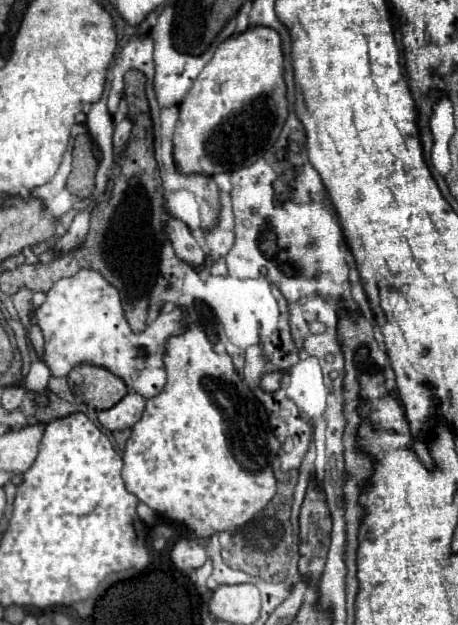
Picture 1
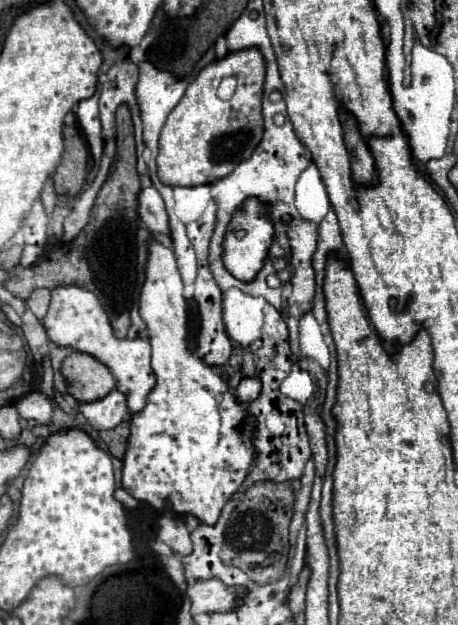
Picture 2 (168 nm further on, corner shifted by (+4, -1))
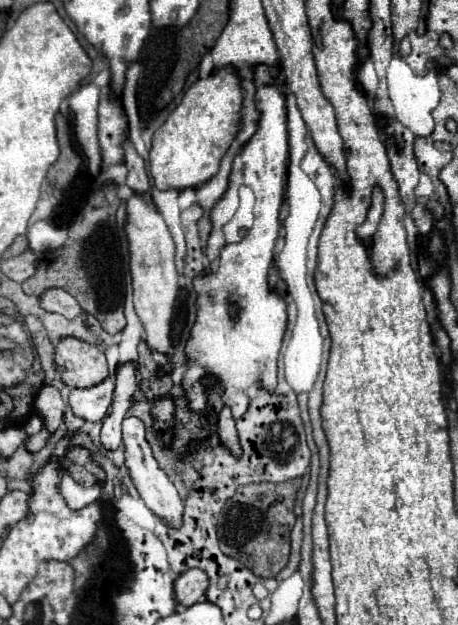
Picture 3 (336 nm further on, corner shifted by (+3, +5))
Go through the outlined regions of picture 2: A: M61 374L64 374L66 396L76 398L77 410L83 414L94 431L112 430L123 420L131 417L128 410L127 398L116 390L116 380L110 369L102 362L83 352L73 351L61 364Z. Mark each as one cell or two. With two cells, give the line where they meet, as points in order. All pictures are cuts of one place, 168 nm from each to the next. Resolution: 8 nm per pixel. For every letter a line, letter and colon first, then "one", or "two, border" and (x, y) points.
A: two, border (115, 389), (112, 389), (101, 399), (79, 402), (77, 404)

